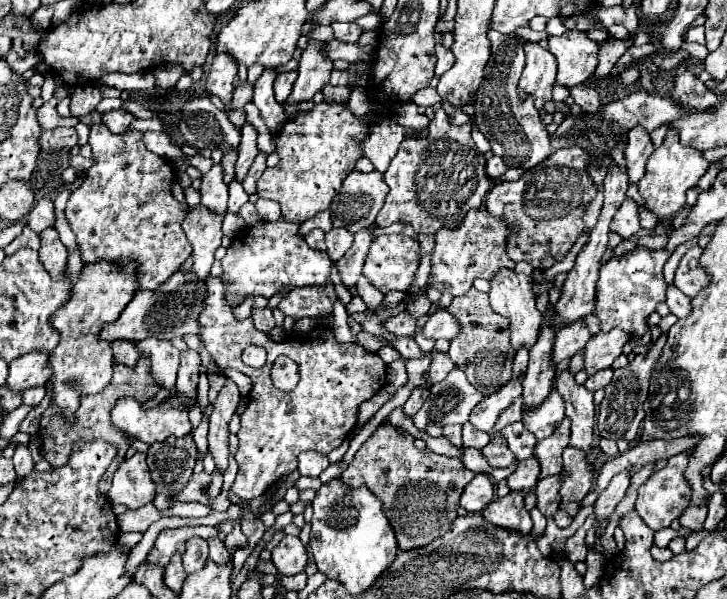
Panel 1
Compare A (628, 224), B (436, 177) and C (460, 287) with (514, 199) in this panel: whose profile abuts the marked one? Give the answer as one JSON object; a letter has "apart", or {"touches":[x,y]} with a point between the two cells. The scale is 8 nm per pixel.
{"A":"apart","B":{"touches":[487,193]},"C":{"touches":[508,234]}}

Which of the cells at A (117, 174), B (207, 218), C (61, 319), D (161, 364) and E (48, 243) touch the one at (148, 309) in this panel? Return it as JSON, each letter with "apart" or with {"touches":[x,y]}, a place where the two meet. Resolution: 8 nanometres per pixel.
{"A":{"touches":[161,283]},"B":{"touches":[197,275]},"C":{"touches":[115,319]},"D":{"touches":[154,337]},"E":"apart"}

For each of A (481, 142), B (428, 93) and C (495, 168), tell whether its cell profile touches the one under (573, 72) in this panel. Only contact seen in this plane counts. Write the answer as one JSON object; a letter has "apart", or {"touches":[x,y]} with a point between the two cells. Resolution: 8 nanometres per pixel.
{"A":"apart","B":"apart","C":"apart"}

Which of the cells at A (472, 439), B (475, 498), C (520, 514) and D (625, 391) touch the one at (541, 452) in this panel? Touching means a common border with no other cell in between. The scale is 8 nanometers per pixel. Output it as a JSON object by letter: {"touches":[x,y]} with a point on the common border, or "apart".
{"A":"apart","B":"apart","C":"apart","D":"apart"}

